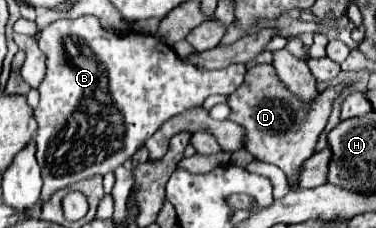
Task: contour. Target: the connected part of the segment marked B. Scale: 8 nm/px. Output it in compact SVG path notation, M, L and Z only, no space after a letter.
M81 16L77 20L53 22L39 34L39 48L45 52L47 74L39 86L41 102L35 110L35 120L39 124L35 146L37 162L43 174L41 202L47 200L55 190L69 186L73 182L113 172L127 158L131 158L137 148L153 136L163 122L169 118L201 106L213 94L231 94L243 84L247 72L245 64L229 64L219 70L205 70L183 62L171 46L165 46L157 36L143 32L113 34L105 30L97 18Z

